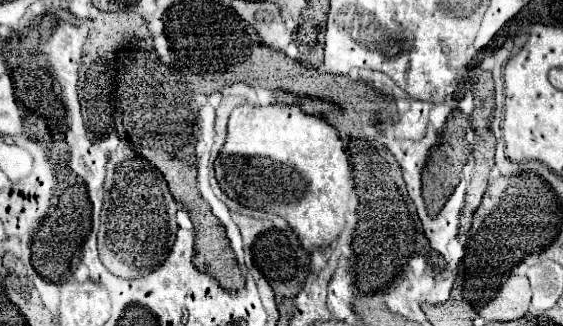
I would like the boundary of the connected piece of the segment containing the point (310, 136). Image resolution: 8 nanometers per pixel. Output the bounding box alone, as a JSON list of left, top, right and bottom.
[214,106,354,252]

